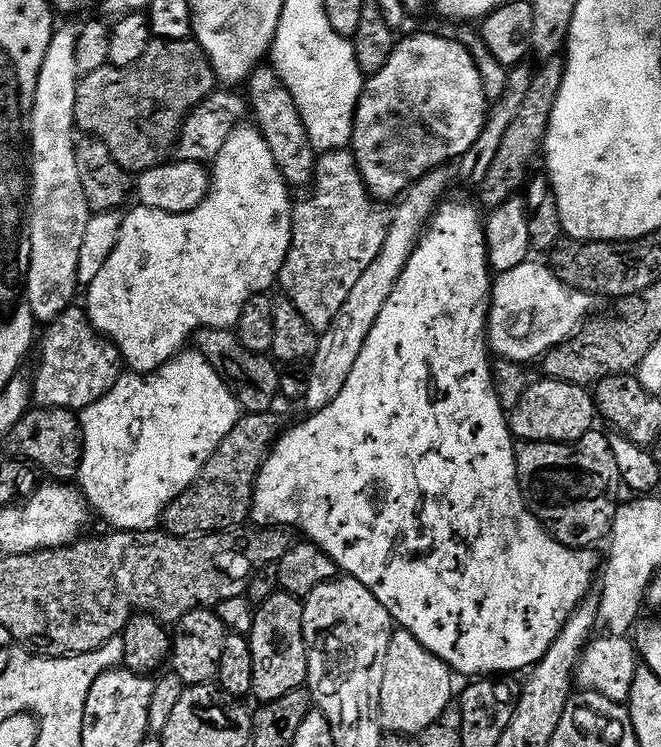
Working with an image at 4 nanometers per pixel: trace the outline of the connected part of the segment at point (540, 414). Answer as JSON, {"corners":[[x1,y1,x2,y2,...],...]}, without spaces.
{"corners":[[540,378,537,384,532,384,523,389,521,398,510,412,510,427,512,435,517,441,531,442,534,444,573,444,581,440,588,432,593,431,595,420,598,420,597,401,591,391,580,388,579,383,556,381]]}

